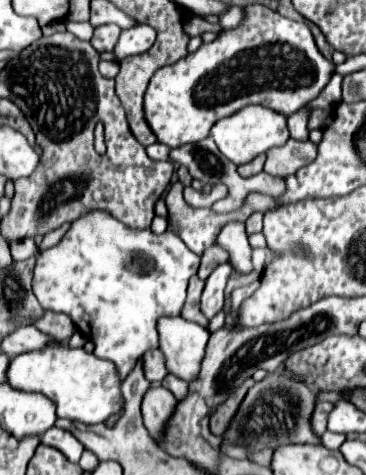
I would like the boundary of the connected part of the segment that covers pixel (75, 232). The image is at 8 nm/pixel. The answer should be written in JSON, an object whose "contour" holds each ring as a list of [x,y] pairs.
{"contour":[[[92,212],[72,222],[70,230],[56,246],[36,256],[32,288],[42,308],[68,314],[76,328],[96,344],[94,354],[114,362],[120,378],[124,380],[144,352],[160,346],[156,330],[158,320],[162,316],[182,314],[188,280],[198,272],[198,264],[200,256],[184,248],[184,242],[178,236],[172,236],[172,232],[156,236],[152,230],[126,228],[118,220],[112,220],[106,212]]]}

